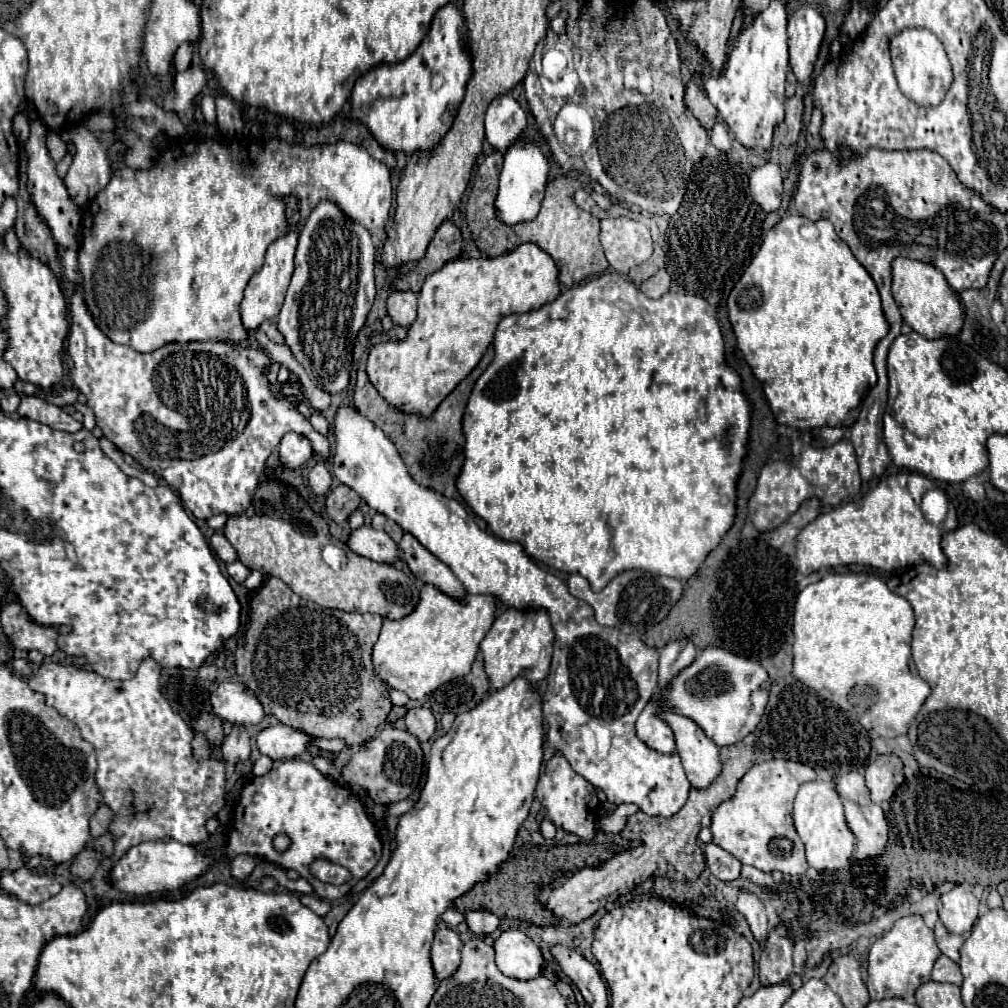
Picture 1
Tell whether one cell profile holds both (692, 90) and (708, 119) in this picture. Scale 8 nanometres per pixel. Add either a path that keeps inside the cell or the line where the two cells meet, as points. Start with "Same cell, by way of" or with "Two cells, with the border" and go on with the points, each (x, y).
Same cell, by way of (696, 105)

